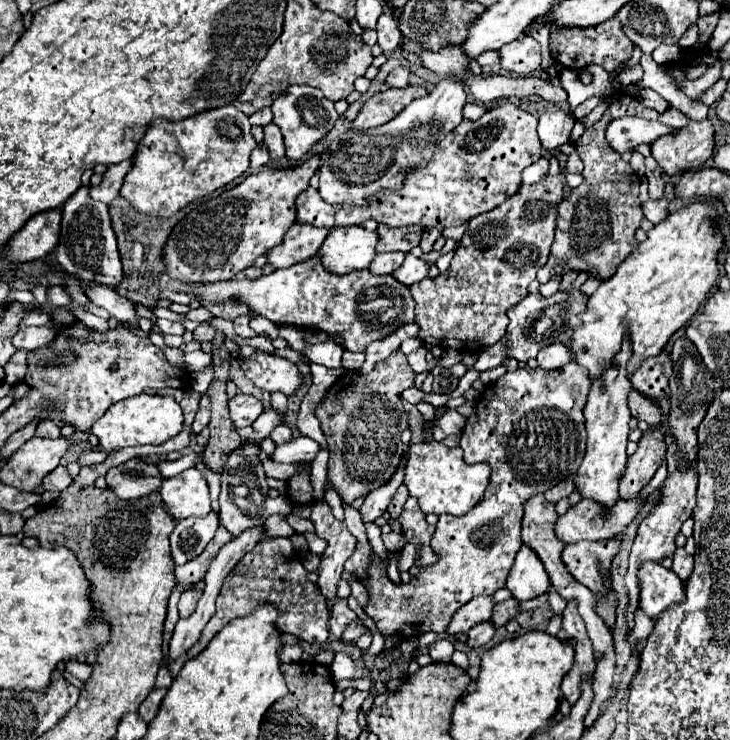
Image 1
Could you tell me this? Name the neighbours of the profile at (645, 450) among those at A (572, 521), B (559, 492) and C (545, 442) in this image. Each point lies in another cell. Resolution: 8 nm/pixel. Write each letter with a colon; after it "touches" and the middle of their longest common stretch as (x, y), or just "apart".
A: touches (627, 499)
B: apart
C: apart

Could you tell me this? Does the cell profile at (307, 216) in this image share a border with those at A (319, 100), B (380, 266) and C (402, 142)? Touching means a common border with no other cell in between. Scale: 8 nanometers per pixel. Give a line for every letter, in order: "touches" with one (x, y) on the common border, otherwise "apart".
A: apart
B: apart
C: touches (324, 200)

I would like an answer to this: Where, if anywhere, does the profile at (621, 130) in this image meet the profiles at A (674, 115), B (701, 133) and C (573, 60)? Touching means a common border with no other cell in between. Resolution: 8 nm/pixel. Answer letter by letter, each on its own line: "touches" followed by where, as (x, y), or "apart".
A: touches (665, 125)
B: touches (662, 135)
C: apart

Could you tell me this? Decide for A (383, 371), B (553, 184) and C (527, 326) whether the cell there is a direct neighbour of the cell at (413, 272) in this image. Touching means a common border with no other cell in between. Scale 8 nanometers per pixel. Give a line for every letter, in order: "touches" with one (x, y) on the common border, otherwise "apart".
A: apart
B: touches (418, 281)
C: apart

